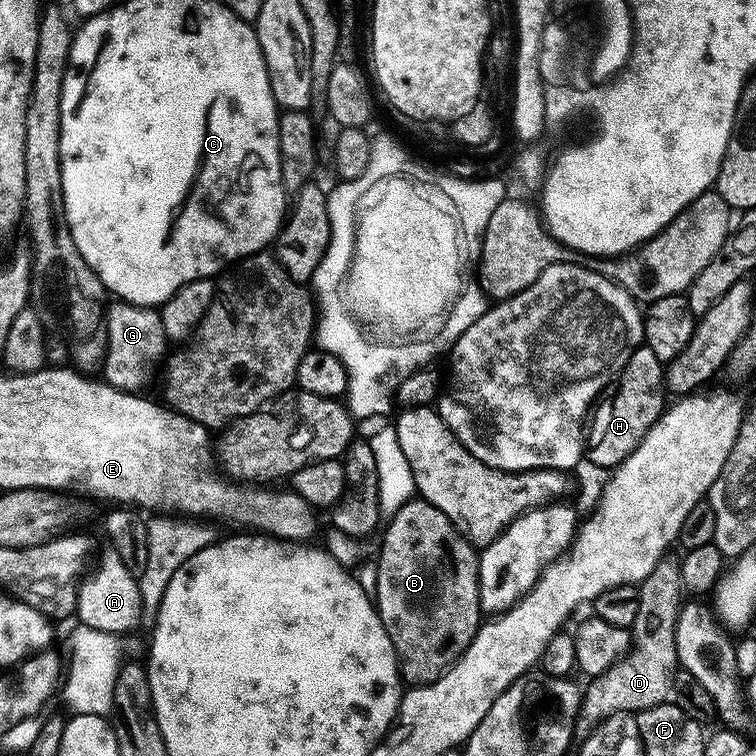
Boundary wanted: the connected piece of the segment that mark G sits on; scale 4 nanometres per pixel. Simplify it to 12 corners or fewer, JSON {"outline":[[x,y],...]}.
{"outline":[[152,306],[106,308],[103,379],[135,393],[170,340]]}

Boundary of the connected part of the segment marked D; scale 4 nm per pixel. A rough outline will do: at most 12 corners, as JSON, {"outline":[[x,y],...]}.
{"outline":[[679,565],[638,586],[630,655],[583,689],[580,720],[663,704],[678,664]]}

